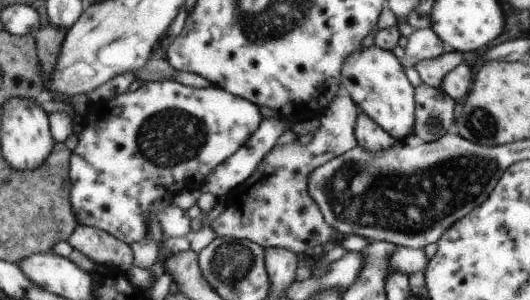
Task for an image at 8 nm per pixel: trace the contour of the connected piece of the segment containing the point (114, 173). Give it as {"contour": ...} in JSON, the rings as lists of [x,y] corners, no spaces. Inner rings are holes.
{"contour":[[[171,79],[147,81],[141,83],[133,92],[128,90],[118,92],[113,98],[104,99],[101,102],[90,102],[87,111],[82,114],[83,130],[77,136],[78,142],[73,148],[74,154],[70,158],[69,176],[70,182],[74,183],[70,188],[70,205],[74,207],[74,214],[77,216],[79,224],[104,230],[127,245],[141,240],[141,238],[147,236],[146,223],[148,222],[147,210],[149,210],[149,206],[157,198],[165,196],[169,192],[171,184],[177,184],[179,192],[199,190],[201,182],[206,181],[207,174],[217,169],[223,161],[237,153],[250,140],[251,134],[259,128],[259,122],[261,122],[261,116],[259,116],[255,104],[245,98],[239,98],[239,96],[235,96],[235,94],[215,85],[210,84],[207,88],[193,88]]]}

